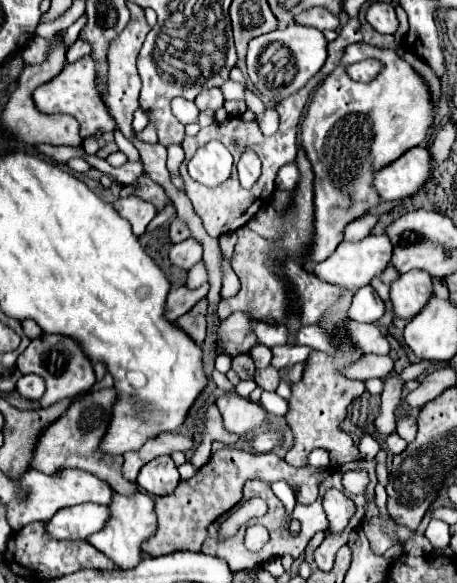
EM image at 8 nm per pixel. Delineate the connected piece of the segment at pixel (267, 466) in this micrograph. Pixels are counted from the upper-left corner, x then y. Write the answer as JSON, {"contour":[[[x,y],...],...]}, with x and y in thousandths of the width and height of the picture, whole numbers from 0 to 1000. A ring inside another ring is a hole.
{"contour":[[[486,768],[468,775],[460,792],[446,796],[416,823],[398,823],[381,847],[341,854],[346,909],[337,923],[315,930],[311,947],[324,954],[359,954],[389,943],[438,947],[442,933],[455,923],[455,902],[530,858],[530,837],[543,823],[565,820],[569,827],[582,827],[582,830],[621,823],[643,840],[652,864],[683,864],[691,858],[700,827],[709,827],[709,820],[718,816],[726,816],[726,806],[718,801],[648,803],[648,799],[635,799],[626,789],[608,786],[600,775],[560,779],[560,775],[516,772],[516,768]]]}

